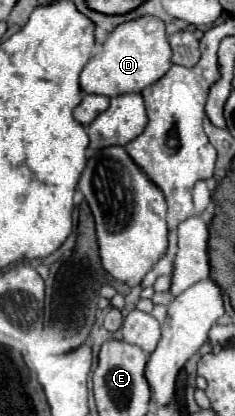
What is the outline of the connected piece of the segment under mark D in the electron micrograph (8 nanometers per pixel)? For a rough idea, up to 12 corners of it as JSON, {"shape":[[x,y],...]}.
{"shape":[[164,22],[120,24],[80,74],[84,94],[122,96],[160,80]]}

